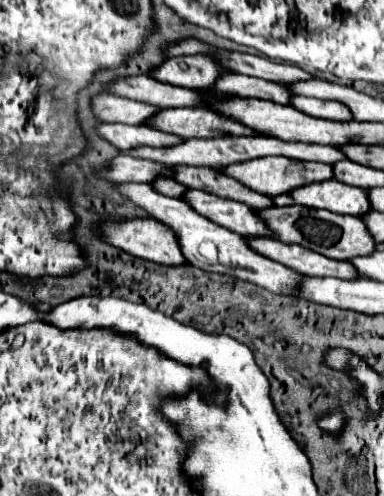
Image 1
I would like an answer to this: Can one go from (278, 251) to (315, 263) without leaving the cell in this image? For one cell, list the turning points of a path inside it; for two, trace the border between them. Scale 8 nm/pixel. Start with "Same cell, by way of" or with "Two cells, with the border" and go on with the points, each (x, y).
Same cell, by way of (296, 262)

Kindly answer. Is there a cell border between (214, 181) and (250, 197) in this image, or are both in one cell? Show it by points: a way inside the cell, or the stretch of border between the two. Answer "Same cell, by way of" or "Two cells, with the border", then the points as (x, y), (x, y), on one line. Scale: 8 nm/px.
Same cell, by way of (231, 190)

